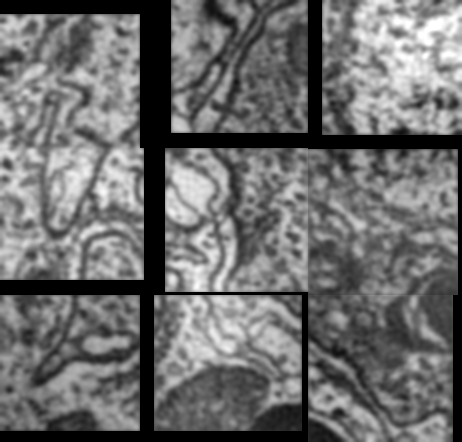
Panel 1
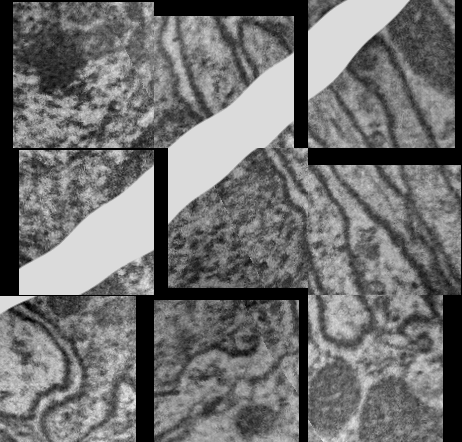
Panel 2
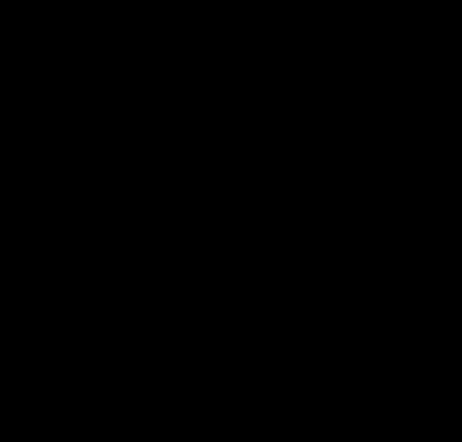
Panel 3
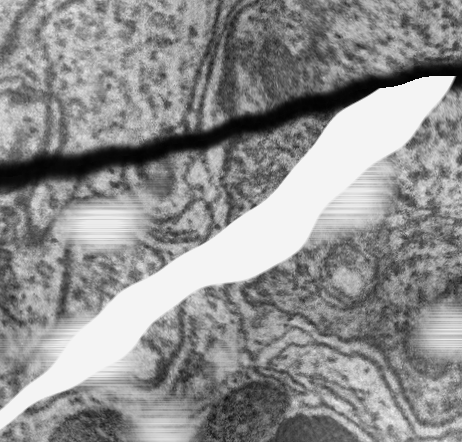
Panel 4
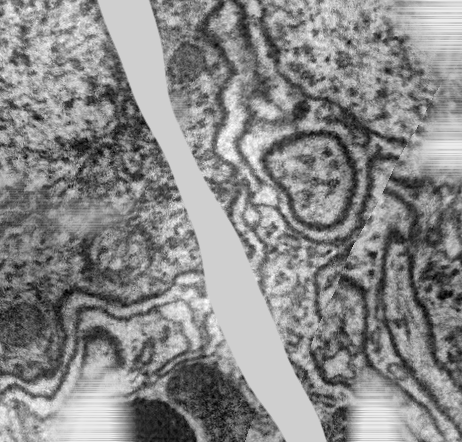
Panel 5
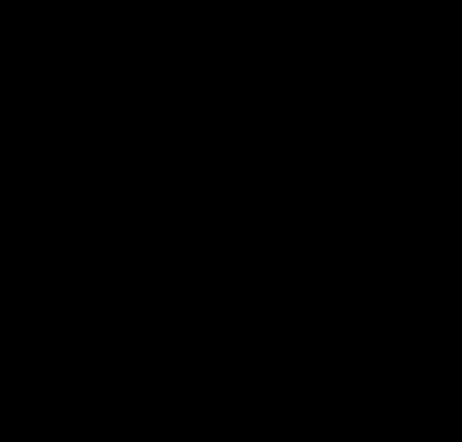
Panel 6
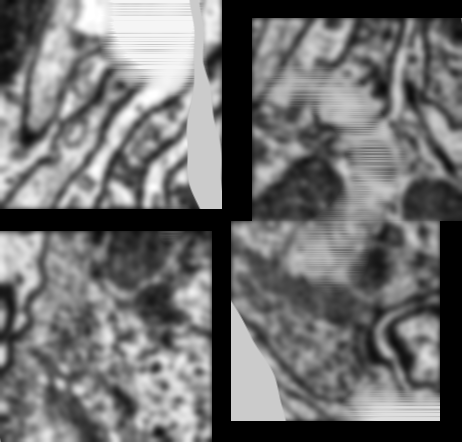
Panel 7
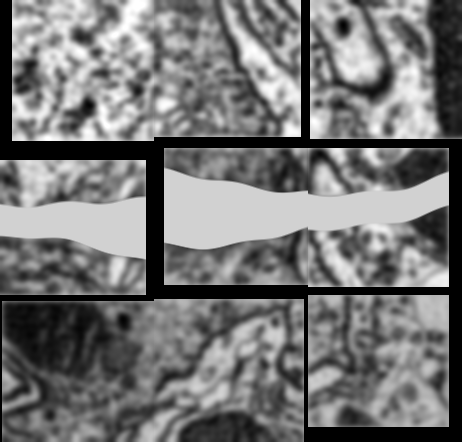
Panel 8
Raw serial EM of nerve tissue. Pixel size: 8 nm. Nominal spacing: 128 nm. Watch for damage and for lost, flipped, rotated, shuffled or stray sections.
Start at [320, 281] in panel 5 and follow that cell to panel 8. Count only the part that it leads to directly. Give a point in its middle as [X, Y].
[313, 310]

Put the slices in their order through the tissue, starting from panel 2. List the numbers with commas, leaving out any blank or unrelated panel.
2, 7, 8, 1, 4, 5

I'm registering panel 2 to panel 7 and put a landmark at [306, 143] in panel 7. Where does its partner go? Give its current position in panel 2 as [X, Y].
[386, 368]

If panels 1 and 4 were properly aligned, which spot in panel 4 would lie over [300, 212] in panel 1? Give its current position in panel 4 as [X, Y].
[275, 178]

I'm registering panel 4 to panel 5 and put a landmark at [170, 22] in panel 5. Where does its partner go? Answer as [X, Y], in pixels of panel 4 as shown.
[296, 30]

